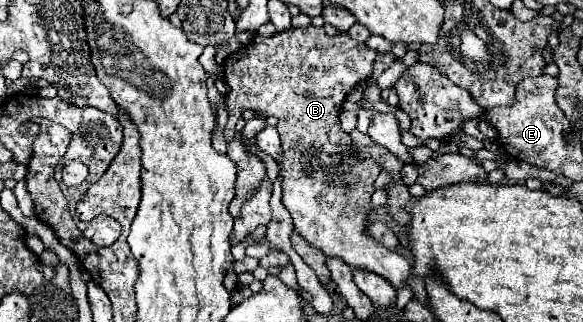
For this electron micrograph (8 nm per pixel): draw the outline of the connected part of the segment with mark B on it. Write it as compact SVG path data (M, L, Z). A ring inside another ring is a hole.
M309 24L305 28L291 28L285 32L277 32L267 38L255 34L247 46L241 46L237 52L229 54L223 62L223 80L229 88L229 92L225 96L229 120L227 120L223 134L225 134L227 142L231 142L235 138L235 122L237 122L237 118L241 118L243 110L255 110L265 116L275 116L279 120L277 130L279 130L281 148L283 148L281 162L279 162L281 180L283 180L281 182L283 184L283 204L293 218L295 230L311 246L323 250L325 256L339 256L353 268L363 268L363 270L381 274L395 288L401 288L403 284L409 282L409 286L415 292L415 298L425 302L427 292L425 292L423 278L409 280L409 276L411 276L409 262L401 254L391 252L385 246L381 246L381 242L371 238L371 234L367 232L369 214L373 210L373 204L371 204L371 194L375 190L373 184L381 172L381 166L373 164L371 158L365 158L357 150L351 136L347 132L343 132L341 120L339 120L345 96L359 82L363 82L371 76L375 56L377 56L375 50L367 48L365 42L357 42L357 40L349 38L347 32L327 36L323 28L317 28L313 24ZM307 168L311 170L311 174L305 172Z

